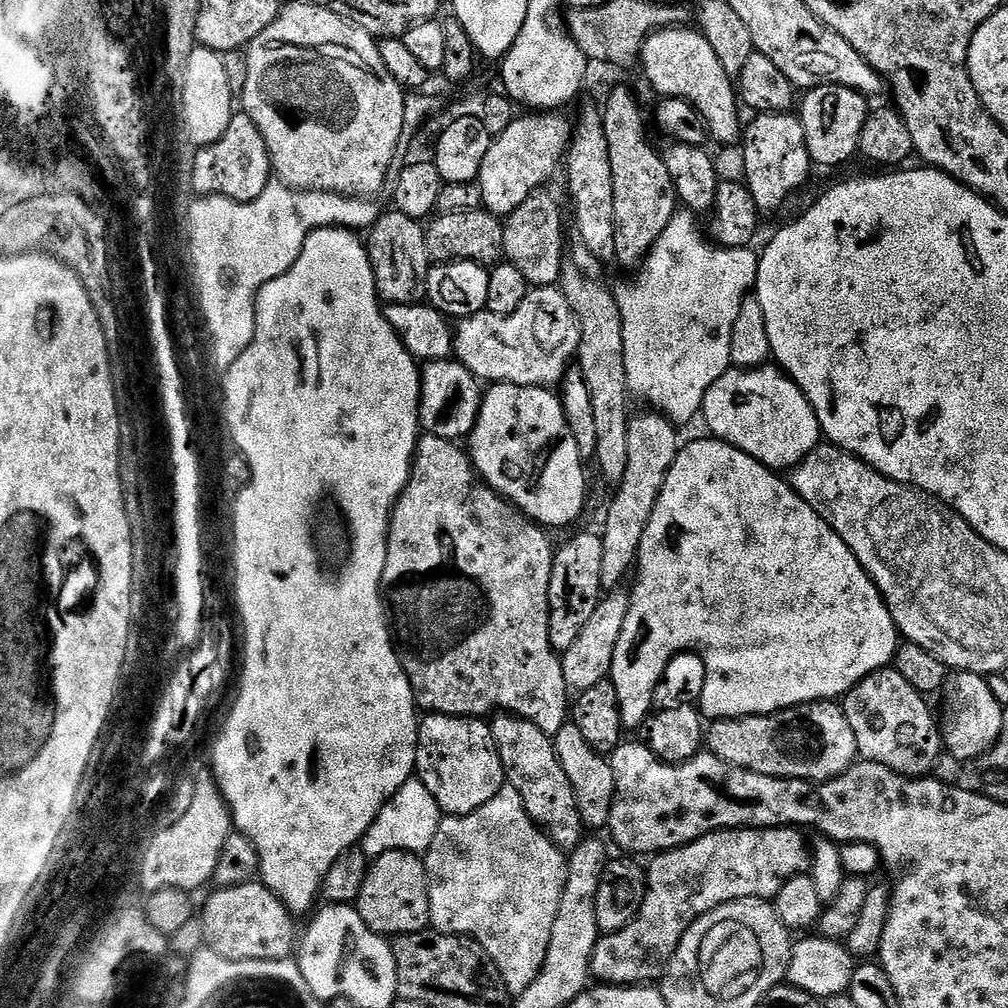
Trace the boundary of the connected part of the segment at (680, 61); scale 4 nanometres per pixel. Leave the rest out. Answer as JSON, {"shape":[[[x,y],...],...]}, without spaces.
{"shape":[[[668,28],[665,32],[653,31],[644,42],[644,76],[652,83],[654,91],[661,92],[661,97],[684,100],[692,105],[692,109],[704,121],[707,135],[711,139],[713,136],[720,144],[732,144],[742,136],[742,108],[738,103],[733,77],[728,76],[726,70],[722,70],[722,62],[718,62],[718,54],[714,54],[710,42],[706,42],[706,38],[701,36],[699,31],[691,31],[676,28]]]}

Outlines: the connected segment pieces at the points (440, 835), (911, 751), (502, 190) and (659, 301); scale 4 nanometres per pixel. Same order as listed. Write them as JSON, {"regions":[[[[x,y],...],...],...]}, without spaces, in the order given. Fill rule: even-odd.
{"regions":[[[[505,786],[486,806],[474,810],[465,816],[445,815],[440,821],[438,830],[432,839],[432,845],[423,857],[424,868],[428,872],[428,897],[430,898],[430,924],[435,931],[451,932],[457,936],[468,936],[475,940],[484,949],[484,955],[490,961],[491,967],[500,975],[499,983],[503,991],[510,994],[509,997],[521,996],[534,982],[534,978],[542,970],[542,962],[546,962],[546,950],[550,946],[550,930],[554,926],[554,918],[558,914],[558,902],[562,898],[564,889],[564,879],[566,878],[566,856],[561,849],[557,848],[539,828],[534,821],[528,817],[526,810],[522,806],[522,797],[518,795],[518,790]]],[[[889,666],[886,668],[879,668],[876,672],[869,672],[867,676],[861,678],[855,686],[845,692],[842,697],[842,707],[844,709],[844,717],[846,722],[850,726],[850,730],[854,732],[854,742],[856,743],[856,751],[858,753],[859,759],[861,761],[870,763],[870,764],[881,764],[886,766],[890,770],[894,770],[899,776],[905,778],[924,778],[929,775],[928,772],[932,767],[937,767],[940,752],[942,754],[942,728],[938,723],[938,718],[936,722],[936,716],[932,713],[932,708],[927,704],[925,693],[914,690],[914,686],[910,686],[910,682],[906,682],[906,678],[902,678],[902,674],[898,674],[898,670],[895,666]]],[[[564,114],[528,115],[532,116],[514,119],[504,133],[493,139],[490,150],[486,150],[486,158],[482,162],[482,170],[478,177],[478,187],[481,205],[494,216],[507,218],[518,206],[522,206],[522,202],[526,202],[526,198],[530,198],[533,192],[544,186],[544,183],[555,174],[556,167],[559,164],[561,167],[568,150],[568,142],[572,139],[573,125],[566,117],[560,116]]],[[[717,246],[715,250],[704,252],[700,258],[686,258],[684,262],[662,262],[662,268],[648,268],[641,263],[638,268],[636,281],[633,284],[624,284],[619,289],[615,289],[614,295],[616,305],[620,311],[622,320],[622,342],[624,343],[624,366],[628,375],[629,385],[645,388],[648,391],[648,400],[655,411],[665,415],[673,424],[683,426],[688,424],[692,419],[701,415],[704,407],[704,399],[710,390],[710,386],[714,386],[714,382],[718,382],[718,378],[722,378],[722,374],[729,371],[730,368],[730,342],[731,327],[734,326],[734,320],[738,316],[740,304],[745,300],[749,290],[756,282],[756,266],[758,263],[757,253],[752,250],[741,250],[738,248],[722,248]]]]}

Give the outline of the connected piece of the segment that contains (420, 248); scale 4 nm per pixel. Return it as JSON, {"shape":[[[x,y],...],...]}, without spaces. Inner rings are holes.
{"shape":[[[395,210],[381,211],[380,216],[372,223],[366,232],[366,247],[368,261],[372,263],[372,278],[376,283],[376,295],[385,305],[407,304],[413,299],[416,291],[421,291],[422,285],[428,279],[430,261],[426,250],[425,229],[421,221],[410,218],[406,214]]]}

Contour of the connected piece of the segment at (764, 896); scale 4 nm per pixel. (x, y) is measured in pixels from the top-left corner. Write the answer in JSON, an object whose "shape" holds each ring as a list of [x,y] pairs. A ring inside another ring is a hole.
{"shape":[[[781,826],[779,828],[719,828],[716,832],[707,832],[705,836],[699,836],[697,840],[691,840],[689,844],[684,844],[681,848],[669,848],[666,852],[653,855],[651,857],[652,865],[647,865],[646,879],[644,882],[644,897],[637,914],[622,930],[617,932],[609,932],[601,935],[592,950],[592,961],[590,963],[590,972],[593,977],[598,978],[597,981],[601,985],[617,985],[617,986],[648,986],[653,982],[659,981],[663,977],[664,972],[668,968],[668,964],[672,961],[672,955],[678,950],[678,946],[682,942],[682,938],[686,934],[686,930],[700,916],[704,916],[710,910],[714,910],[723,904],[729,904],[735,900],[758,900],[771,901],[778,894],[778,890],[782,888],[786,881],[792,876],[801,875],[805,871],[806,865],[810,860],[810,852],[806,847],[806,840],[799,836],[797,829],[792,826]]]}

